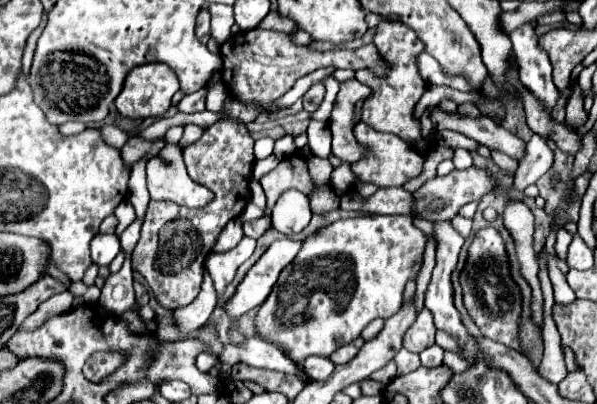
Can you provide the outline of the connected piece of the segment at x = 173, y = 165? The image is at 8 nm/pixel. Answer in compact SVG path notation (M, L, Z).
M174 144L146 164L146 180L152 200L170 200L188 208L202 208L212 200L212 192L188 176L182 150Z

